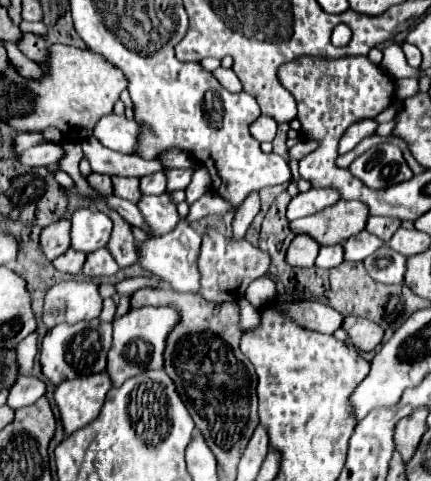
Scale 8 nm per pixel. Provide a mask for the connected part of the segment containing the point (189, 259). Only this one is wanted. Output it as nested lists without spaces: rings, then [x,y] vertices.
[[[180,202],[177,205],[180,214],[180,224],[158,238],[148,238],[138,244],[138,264],[148,270],[150,274],[158,276],[164,284],[172,286],[176,292],[198,292],[200,290],[200,274],[196,268],[196,258],[200,252],[200,236],[186,224],[186,216],[189,213],[190,205]]]

